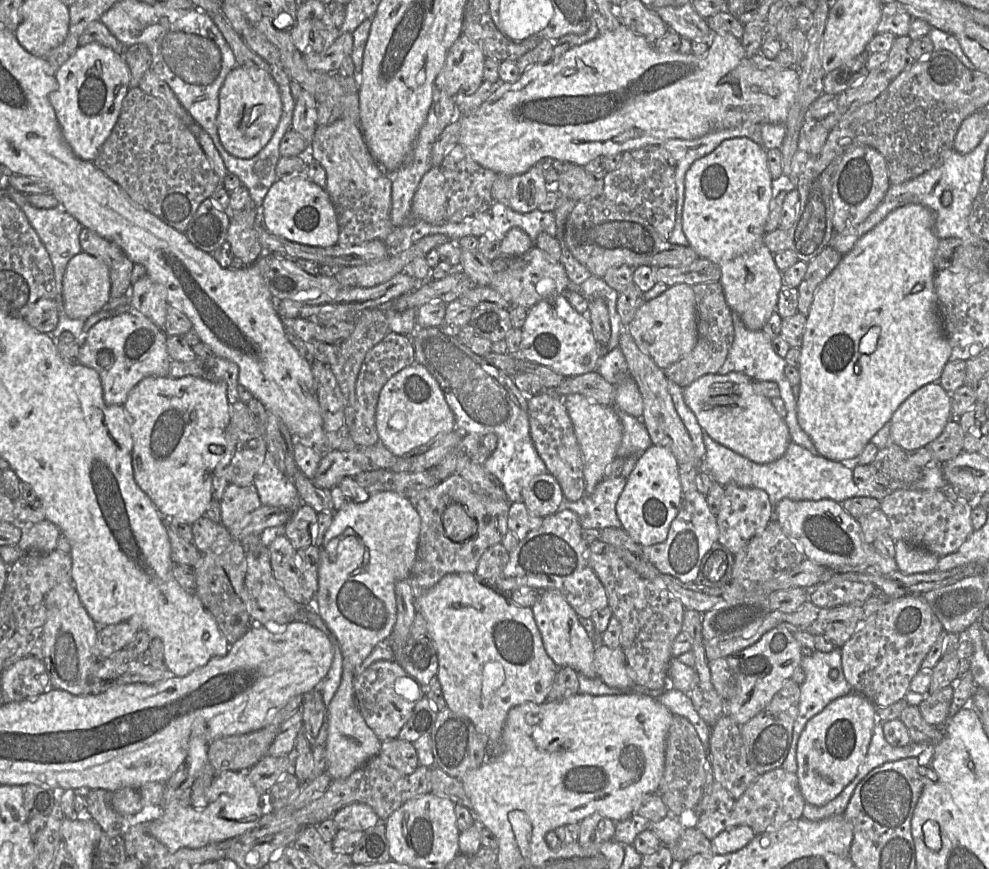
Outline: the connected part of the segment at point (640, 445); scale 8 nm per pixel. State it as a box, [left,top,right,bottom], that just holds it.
[616,409,653,457]

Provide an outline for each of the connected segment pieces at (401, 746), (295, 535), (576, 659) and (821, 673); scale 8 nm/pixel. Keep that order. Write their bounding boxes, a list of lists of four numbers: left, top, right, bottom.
[[380,739,420,776],[281,503,317,551],[531,590,598,678],[781,649,852,774]]

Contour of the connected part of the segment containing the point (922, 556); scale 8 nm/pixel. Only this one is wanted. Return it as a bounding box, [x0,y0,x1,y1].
[895,540,939,574]

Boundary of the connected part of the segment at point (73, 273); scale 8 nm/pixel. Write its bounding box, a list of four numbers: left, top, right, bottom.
[62,251,110,320]

